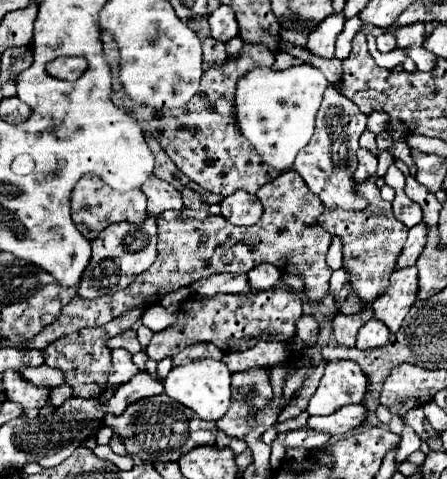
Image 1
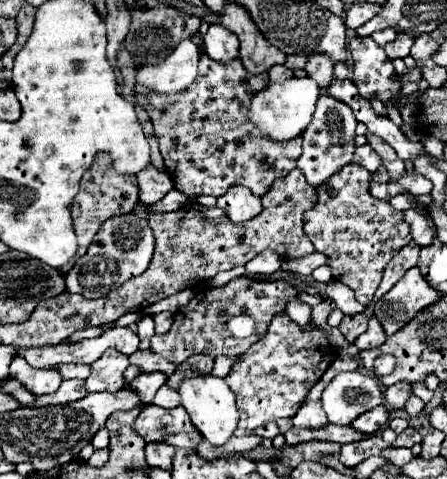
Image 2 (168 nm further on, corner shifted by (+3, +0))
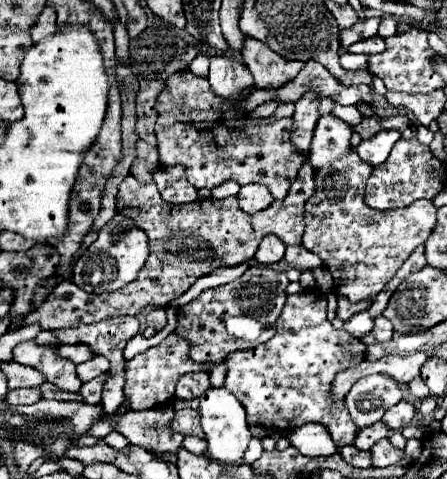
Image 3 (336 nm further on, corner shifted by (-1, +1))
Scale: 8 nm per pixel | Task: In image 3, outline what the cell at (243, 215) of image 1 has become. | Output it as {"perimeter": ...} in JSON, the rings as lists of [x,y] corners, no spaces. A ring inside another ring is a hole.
{"perimeter":[[[242,185],[236,197],[238,197],[240,209],[246,211],[246,213],[262,211],[274,201],[270,191],[264,185]]]}

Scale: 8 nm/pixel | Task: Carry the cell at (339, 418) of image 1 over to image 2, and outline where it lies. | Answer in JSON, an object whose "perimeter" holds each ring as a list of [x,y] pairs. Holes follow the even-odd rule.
{"perimeter":[[[382,404],[382,406],[376,406],[370,412],[364,412],[358,420],[354,420],[352,428],[360,430],[364,434],[376,434],[388,424],[388,420],[390,420],[390,408]]]}

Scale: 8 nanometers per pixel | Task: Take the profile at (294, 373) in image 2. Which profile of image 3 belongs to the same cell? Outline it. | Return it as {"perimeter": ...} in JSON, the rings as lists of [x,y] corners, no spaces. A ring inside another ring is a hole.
{"perimeter":[[[312,287],[312,289],[306,289],[302,295],[290,295],[286,299],[284,311],[276,321],[276,335],[270,341],[256,345],[248,351],[234,351],[232,355],[228,355],[226,359],[228,375],[226,375],[224,387],[232,391],[236,399],[246,407],[246,419],[250,426],[258,425],[272,431],[274,429],[288,431],[308,421],[314,421],[328,427],[334,443],[338,447],[344,447],[352,443],[358,427],[352,423],[348,411],[344,411],[342,401],[340,403],[330,401],[328,391],[336,373],[352,365],[358,365],[364,359],[364,353],[366,353],[366,345],[358,337],[350,335],[344,329],[338,331],[332,327],[332,323],[326,317],[326,295]]]}

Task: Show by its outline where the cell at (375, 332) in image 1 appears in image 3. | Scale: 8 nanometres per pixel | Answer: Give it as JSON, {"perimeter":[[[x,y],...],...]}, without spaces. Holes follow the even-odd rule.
{"perimeter":[[[380,315],[380,317],[374,319],[374,329],[372,329],[368,335],[362,337],[362,343],[364,343],[364,345],[386,343],[386,341],[392,339],[392,333],[394,333],[394,331],[392,331],[392,323],[390,323],[384,315]]]}

